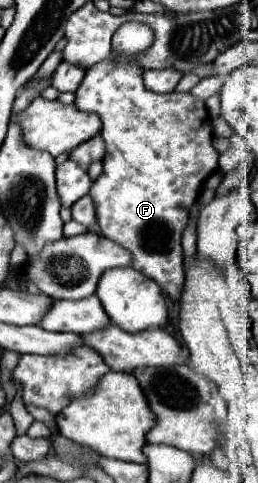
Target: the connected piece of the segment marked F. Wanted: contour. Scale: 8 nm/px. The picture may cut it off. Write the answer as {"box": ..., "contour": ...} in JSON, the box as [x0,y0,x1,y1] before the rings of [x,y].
{"box":[76,21,218,301],"contour":[[[128,21],[116,29],[112,37],[112,61],[100,61],[86,71],[78,91],[76,107],[80,111],[98,113],[104,129],[102,137],[106,143],[106,155],[102,159],[102,175],[92,183],[90,197],[96,203],[96,221],[104,237],[116,241],[132,255],[132,267],[154,279],[160,289],[174,301],[180,301],[180,293],[186,281],[182,261],[182,231],[188,225],[190,209],[196,203],[206,179],[218,169],[218,151],[212,145],[214,127],[206,109],[206,103],[190,93],[152,93],[144,89],[144,69],[136,61],[148,45],[152,45],[154,33],[148,25]]]}

